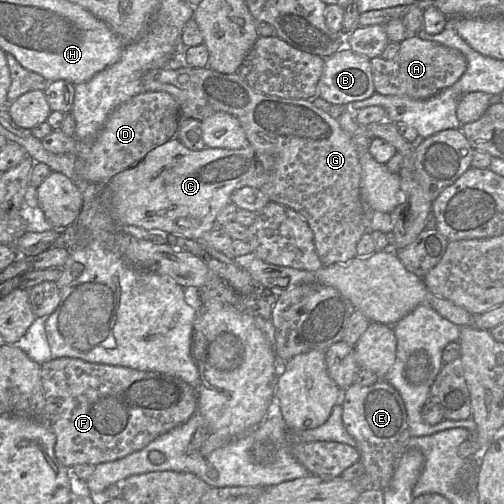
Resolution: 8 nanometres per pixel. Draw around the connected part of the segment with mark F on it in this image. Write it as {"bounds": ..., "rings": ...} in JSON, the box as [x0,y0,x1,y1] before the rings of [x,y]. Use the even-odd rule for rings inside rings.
{"bounds":[41,358,197,468],"rings":[[[55,358],[41,365],[45,424],[56,436],[54,453],[67,468],[123,458],[185,423],[197,412],[197,389],[179,377],[128,367]]]}

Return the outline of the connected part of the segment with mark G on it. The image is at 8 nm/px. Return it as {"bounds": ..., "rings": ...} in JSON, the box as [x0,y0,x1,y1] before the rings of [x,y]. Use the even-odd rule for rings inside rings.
{"bounds":[142,67,369,266],"rings":[[[164,67],[146,72],[142,83],[145,92],[164,91],[172,95],[184,114],[191,119],[202,122],[216,112],[225,112],[236,117],[250,146],[274,159],[269,180],[259,190],[270,202],[293,209],[307,221],[314,234],[316,252],[323,266],[347,263],[357,256],[357,244],[369,231],[365,204],[361,200],[362,168],[352,136],[341,128],[335,118],[316,107],[311,100],[281,98],[257,92],[238,72],[223,74],[208,67]]]}

